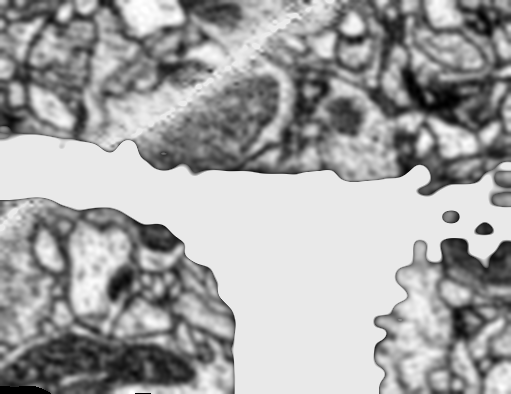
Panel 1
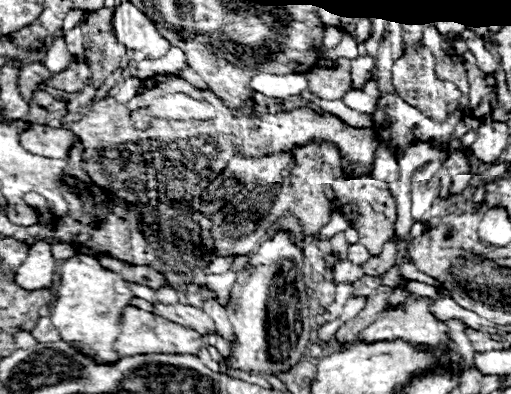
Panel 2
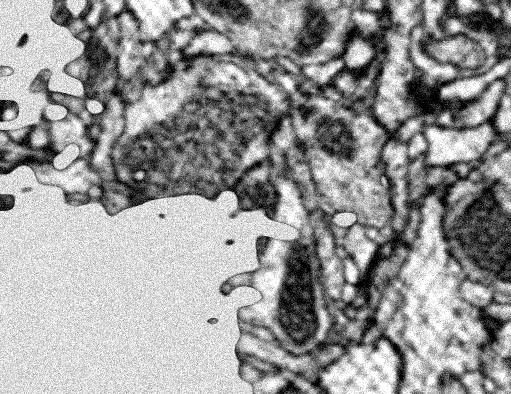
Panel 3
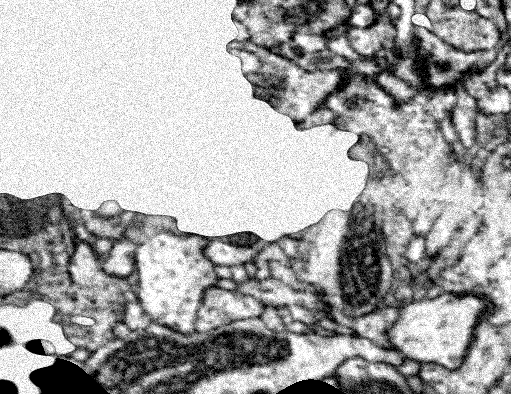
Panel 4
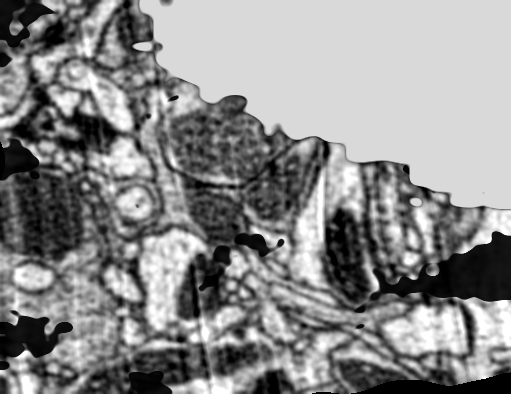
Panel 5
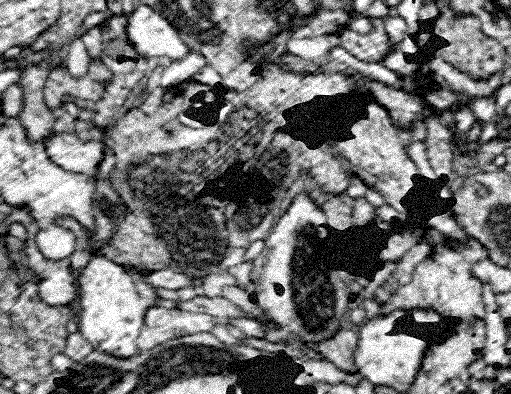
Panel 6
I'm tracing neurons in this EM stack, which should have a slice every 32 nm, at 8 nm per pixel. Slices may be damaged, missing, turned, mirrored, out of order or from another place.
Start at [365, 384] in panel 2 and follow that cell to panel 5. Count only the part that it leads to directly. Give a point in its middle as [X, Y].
[433, 328]

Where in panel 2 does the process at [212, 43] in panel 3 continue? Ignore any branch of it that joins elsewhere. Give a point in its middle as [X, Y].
[191, 76]

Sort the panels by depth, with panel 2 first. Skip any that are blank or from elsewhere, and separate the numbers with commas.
2, 6, 4, 1, 3, 5

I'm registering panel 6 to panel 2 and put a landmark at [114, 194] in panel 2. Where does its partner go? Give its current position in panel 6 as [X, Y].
[175, 189]

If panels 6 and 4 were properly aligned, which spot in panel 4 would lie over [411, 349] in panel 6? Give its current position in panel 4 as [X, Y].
[464, 327]

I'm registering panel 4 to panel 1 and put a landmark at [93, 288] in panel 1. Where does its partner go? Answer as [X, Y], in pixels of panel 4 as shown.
[168, 288]

